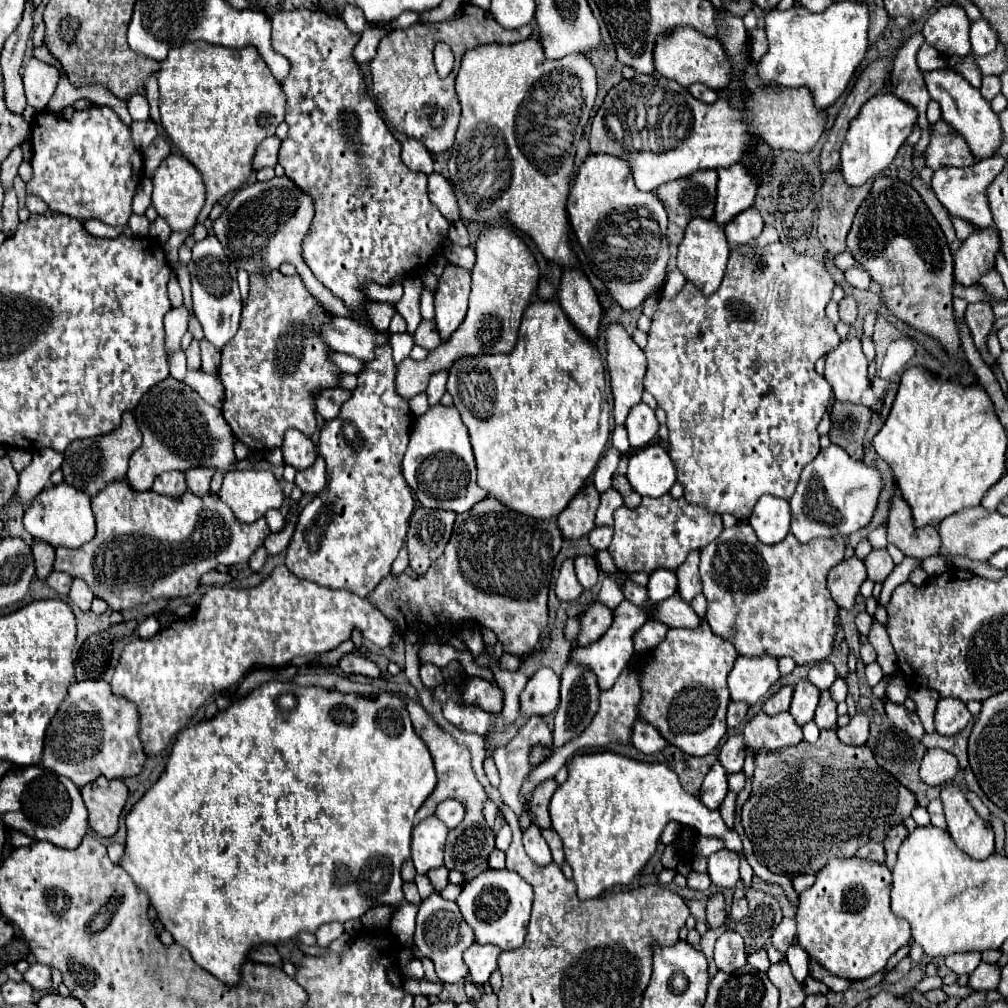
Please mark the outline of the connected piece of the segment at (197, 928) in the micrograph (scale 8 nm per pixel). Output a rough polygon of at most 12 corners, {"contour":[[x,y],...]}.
{"contour":[[268,682],[178,734],[120,866],[230,986],[404,900],[404,698]]}

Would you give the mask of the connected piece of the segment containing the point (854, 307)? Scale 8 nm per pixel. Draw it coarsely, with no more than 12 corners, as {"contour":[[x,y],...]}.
{"contour":[[854,296],[840,300],[840,320],[852,324],[858,314]]}

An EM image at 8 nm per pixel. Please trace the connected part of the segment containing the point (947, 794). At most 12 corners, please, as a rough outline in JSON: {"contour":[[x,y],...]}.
{"contour":[[942,786],[954,842],[972,858],[994,852],[994,830],[962,790]]}

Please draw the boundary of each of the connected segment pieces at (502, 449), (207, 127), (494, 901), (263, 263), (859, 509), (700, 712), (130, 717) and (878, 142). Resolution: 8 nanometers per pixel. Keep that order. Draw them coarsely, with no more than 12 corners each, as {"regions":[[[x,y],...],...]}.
{"regions":[[[558,300],[446,390],[478,482],[558,516],[608,436],[604,362]],[[250,46],[170,48],[162,126],[202,210],[246,184],[286,96]],[[484,870],[456,904],[476,942],[524,942],[532,888]],[[274,176],[236,192],[214,222],[250,274],[308,268],[314,200]],[[822,448],[790,498],[800,542],[872,520],[876,468]],[[672,628],[636,662],[638,718],[690,756],[726,734],[730,640]],[[72,682],[42,766],[78,788],[146,764],[134,702]],[[876,94],[840,150],[848,186],[890,166],[916,110]]]}

